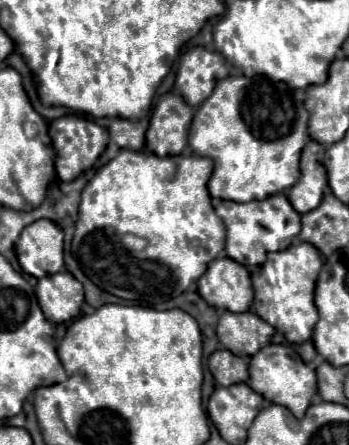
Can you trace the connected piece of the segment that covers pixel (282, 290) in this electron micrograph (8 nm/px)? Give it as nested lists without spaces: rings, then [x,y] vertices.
[[[294,243],[286,251],[268,253],[267,261],[260,271],[252,275],[253,289],[256,275],[264,275],[266,283],[270,285],[272,307],[254,307],[254,310],[262,319],[282,333],[282,335],[276,333],[273,336],[273,343],[283,343],[284,337],[290,343],[304,343],[312,337],[312,329],[318,321],[318,311],[314,305],[314,285],[316,285],[320,269],[322,269],[322,257],[314,245]]]

